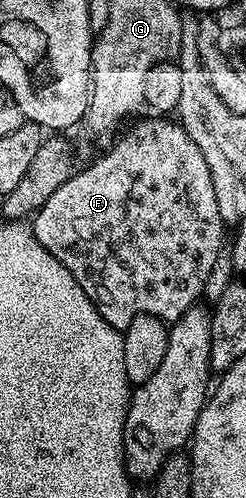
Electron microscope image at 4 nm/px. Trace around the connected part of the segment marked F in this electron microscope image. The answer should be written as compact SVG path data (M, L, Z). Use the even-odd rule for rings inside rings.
M167 117L151 118L155 119L145 119L132 131L125 132L96 163L89 164L84 171L83 168L76 170L71 179L56 189L53 197L49 197L49 201L45 201L45 205L39 208L33 216L37 241L41 241L41 245L45 245L45 249L49 249L49 253L57 257L57 261L61 261L61 265L65 265L65 269L69 269L73 277L77 277L77 285L85 289L97 313L101 313L101 317L105 317L105 321L109 321L111 327L125 329L123 331L125 373L132 385L149 381L149 377L157 373L157 365L161 365L161 360L165 357L165 345L169 345L168 325L177 322L190 307L200 302L205 289L205 281L209 281L209 272L213 269L213 261L217 261L217 257L224 250L225 224L217 209L217 193L213 193L213 177L209 177L209 165L205 165L205 157L201 157L201 149L197 149L197 145L189 141L189 133L185 133L185 129L180 127L178 122L171 120L170 123L167 120L170 118Z

